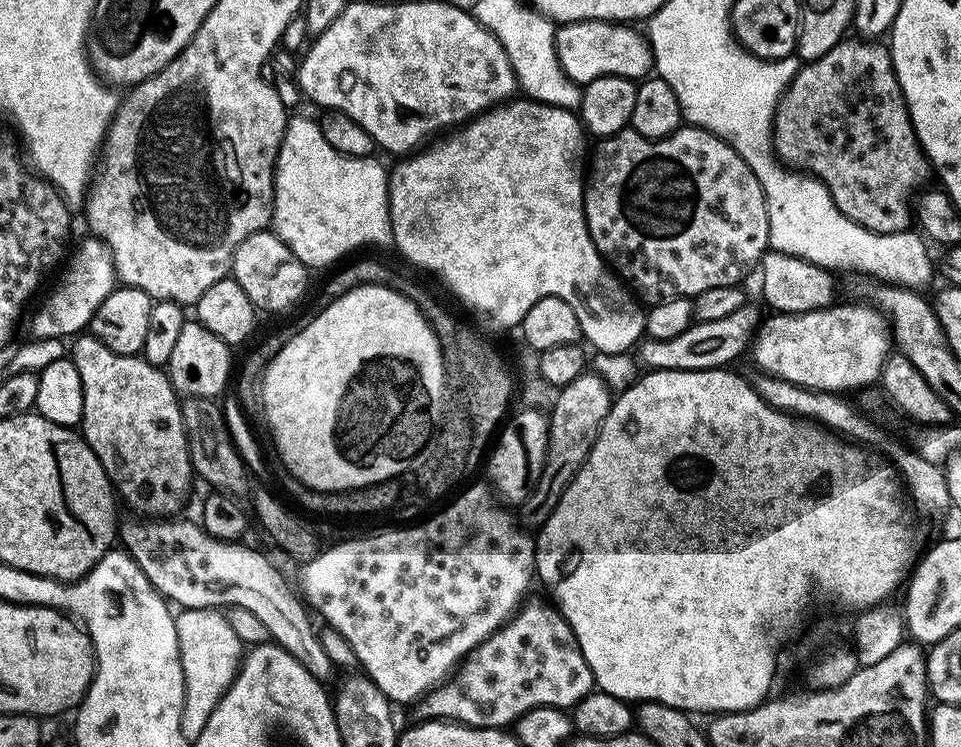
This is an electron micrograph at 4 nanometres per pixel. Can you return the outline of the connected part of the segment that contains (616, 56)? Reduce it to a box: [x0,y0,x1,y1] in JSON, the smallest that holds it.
[555,20,653,85]

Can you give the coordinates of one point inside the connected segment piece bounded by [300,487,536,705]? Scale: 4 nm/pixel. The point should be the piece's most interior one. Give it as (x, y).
(412, 603)

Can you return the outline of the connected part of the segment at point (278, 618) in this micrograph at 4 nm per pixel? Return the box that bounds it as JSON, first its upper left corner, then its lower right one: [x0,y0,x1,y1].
[118,518,336,686]

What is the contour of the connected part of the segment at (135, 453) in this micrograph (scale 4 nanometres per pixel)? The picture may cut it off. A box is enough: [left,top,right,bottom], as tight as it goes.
[70,334,194,514]

